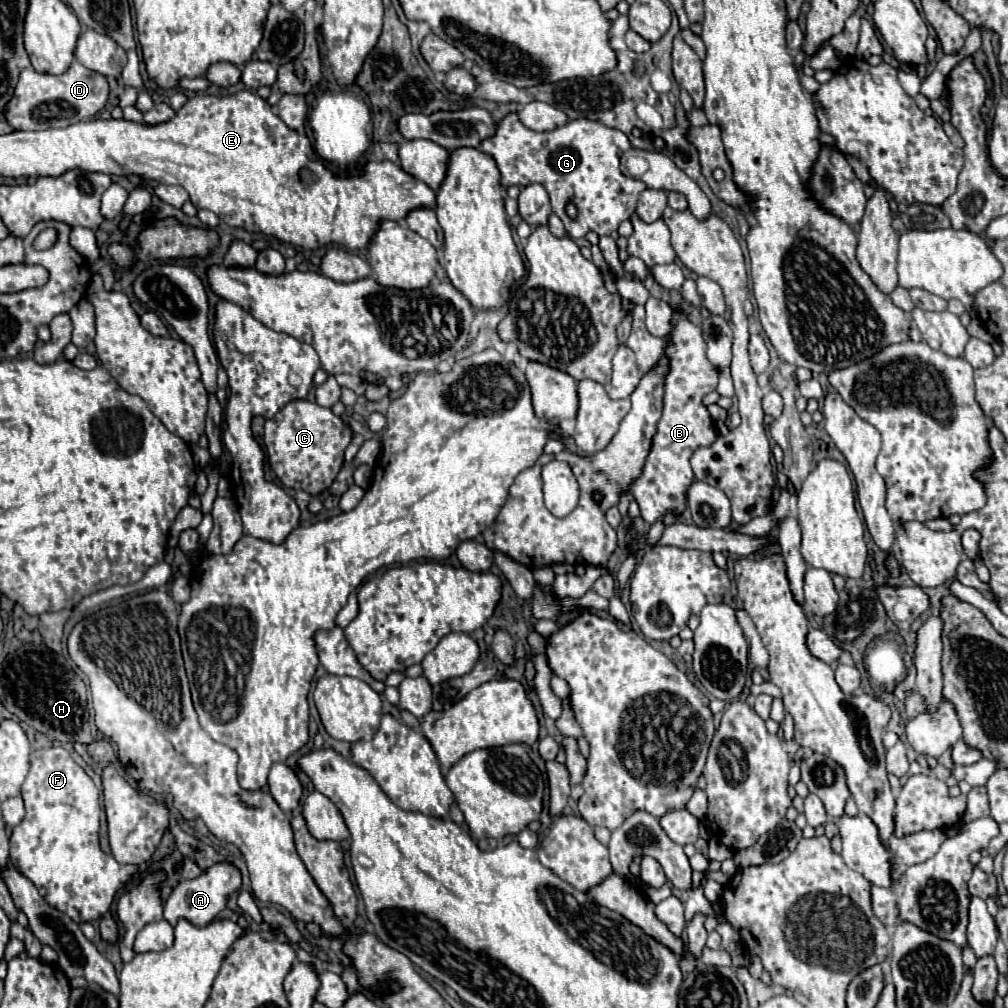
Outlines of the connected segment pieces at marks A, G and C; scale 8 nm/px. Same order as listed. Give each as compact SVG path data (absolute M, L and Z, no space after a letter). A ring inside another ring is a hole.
M218 863L196 879L178 881L178 885L172 889L172 893L166 899L164 919L170 925L176 925L180 919L186 919L196 927L206 927L226 907L226 899L232 893L232 889L240 889L240 883L242 883L240 881L240 871L230 863Z
M508 113L496 127L496 133L480 143L480 151L488 153L500 173L502 187L518 185L526 187L532 183L544 185L550 195L552 211L562 219L568 235L572 239L586 237L588 231L598 233L600 237L610 235L618 225L636 211L638 197L646 187L644 181L628 177L620 171L620 157L632 145L628 137L610 129L592 119L574 119L554 131L536 133L526 129L516 113ZM572 201L578 207L578 219L570 219L564 211L564 205Z
M290 401L264 425L264 445L272 471L284 487L304 489L310 495L326 491L344 465L344 451L352 441L352 429L330 409L314 401Z

